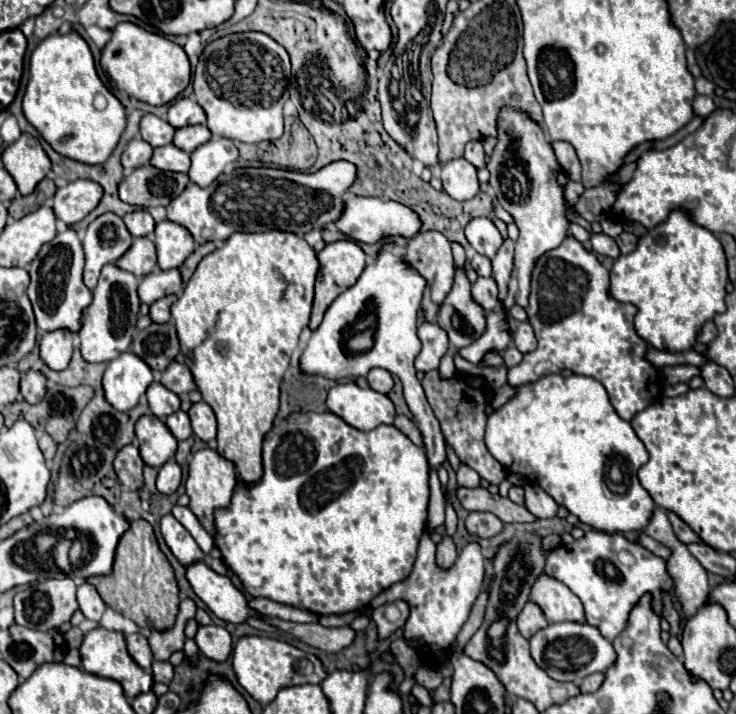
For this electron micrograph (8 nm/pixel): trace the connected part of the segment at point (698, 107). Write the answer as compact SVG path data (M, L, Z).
M698 95L698 97L696 97L696 101L694 101L694 111L696 111L696 115L706 117L706 115L710 115L714 109L716 109L716 105L714 105L714 101L712 101L710 97L706 97L706 95Z

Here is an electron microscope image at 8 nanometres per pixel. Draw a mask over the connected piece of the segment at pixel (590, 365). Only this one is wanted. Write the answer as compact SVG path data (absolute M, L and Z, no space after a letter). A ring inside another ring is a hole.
M566 235L564 243L560 247L546 251L532 269L532 285L530 285L530 305L528 305L528 319L534 327L538 349L534 353L526 353L524 359L508 369L508 383L510 385L524 385L536 381L534 367L540 361L550 361L552 371L570 371L576 375L586 375L604 385L608 391L608 397L616 409L616 413L624 421L632 421L636 413L658 401L662 393L662 381L652 363L644 359L646 355L646 341L642 341L634 331L634 315L636 307L630 303L616 301L608 291L608 269L598 261L596 253L586 249L578 239L572 235Z

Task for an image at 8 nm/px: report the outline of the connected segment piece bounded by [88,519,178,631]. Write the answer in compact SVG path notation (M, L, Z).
M130 519L128 531L120 537L116 547L116 559L110 575L98 575L88 579L92 583L106 605L132 619L138 627L148 629L170 629L174 625L178 613L178 585L174 577L174 569L168 563L166 555L162 555L152 525L144 519Z

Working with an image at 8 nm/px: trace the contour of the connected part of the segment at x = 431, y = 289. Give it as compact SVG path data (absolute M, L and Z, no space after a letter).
M424 231L416 237L412 237L404 249L404 261L426 279L426 289L424 289L424 297L422 297L422 313L426 321L434 321L440 303L444 301L444 297L448 295L448 291L452 289L454 283L454 263L452 263L452 249L450 249L450 241L438 233L438 231Z

